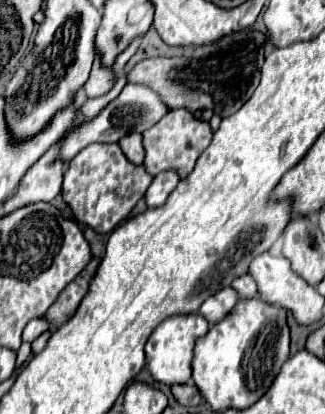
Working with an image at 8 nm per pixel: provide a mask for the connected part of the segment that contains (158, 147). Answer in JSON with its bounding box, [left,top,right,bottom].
[142,109,212,179]

